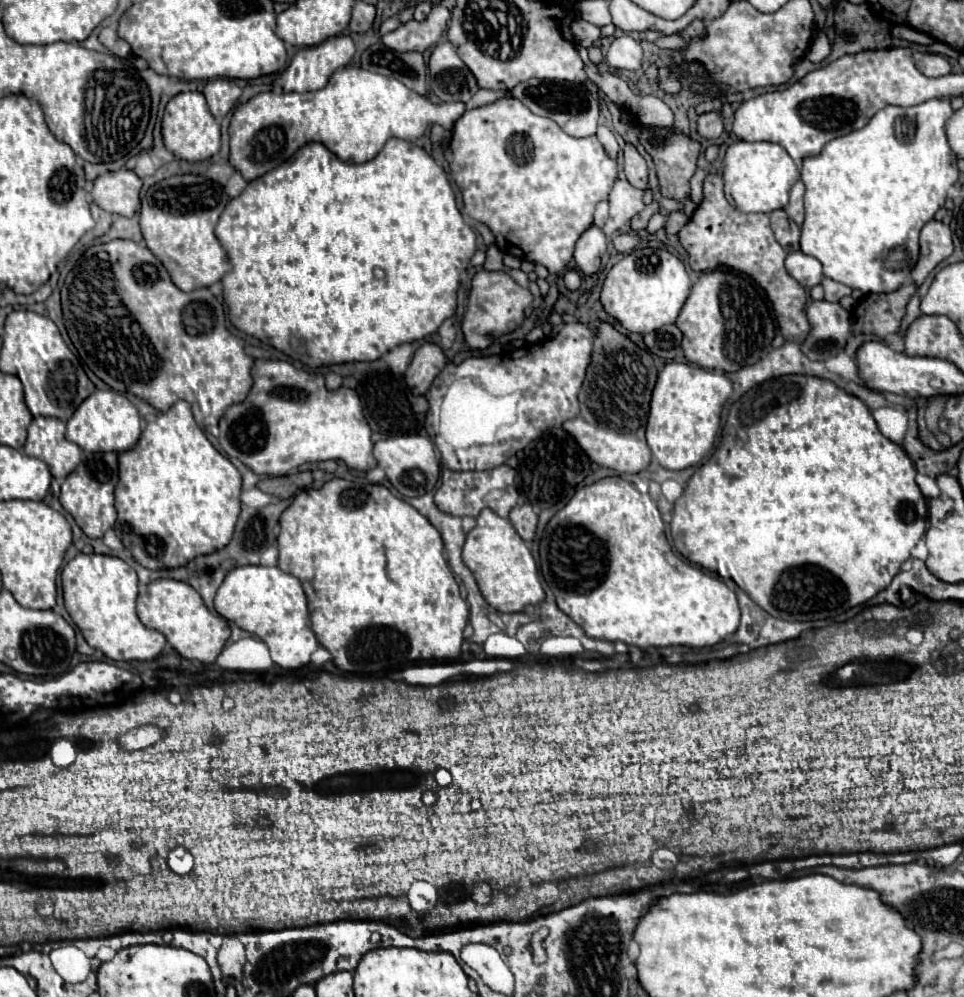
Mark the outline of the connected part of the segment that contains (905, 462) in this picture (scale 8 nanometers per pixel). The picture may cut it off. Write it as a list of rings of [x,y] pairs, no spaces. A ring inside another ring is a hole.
[[[784,375],[752,387],[730,407],[728,415],[730,415],[730,425],[726,419],[726,425],[722,429],[722,437],[714,449],[714,455],[692,475],[684,493],[674,503],[670,535],[678,553],[682,553],[688,561],[718,573],[723,579],[734,579],[734,583],[746,595],[750,595],[750,599],[756,605],[766,609],[770,615],[782,617],[786,621],[830,619],[834,617],[834,609],[846,611],[848,607],[862,605],[864,601],[872,599],[878,591],[886,589],[894,579],[894,575],[900,571],[902,563],[910,559],[910,551],[914,549],[914,545],[926,533],[928,505],[914,481],[916,469],[910,457],[902,451],[900,445],[892,443],[880,433],[870,409],[858,397],[846,393],[832,381],[810,377],[810,375]],[[790,409],[802,409],[802,431],[792,427],[792,423],[782,415],[782,413],[790,413]]]

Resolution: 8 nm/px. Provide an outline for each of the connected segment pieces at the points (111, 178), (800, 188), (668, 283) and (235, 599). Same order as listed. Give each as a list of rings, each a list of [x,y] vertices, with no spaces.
[[[120,169],[114,173],[104,173],[94,181],[92,199],[108,213],[134,217],[140,209],[140,187],[142,179],[134,171]]]
[[[796,181],[792,191],[790,191],[790,203],[786,205],[786,213],[798,223],[802,225],[804,221],[804,205],[802,205],[802,197],[804,197],[804,183]]]
[[[646,247],[632,251],[608,271],[602,285],[600,301],[604,305],[604,311],[610,317],[618,319],[624,329],[646,335],[654,329],[660,329],[662,325],[676,321],[690,295],[690,289],[690,277],[678,257],[674,257],[666,249]]]
[[[234,567],[220,585],[214,603],[224,619],[260,637],[268,645],[272,661],[282,669],[300,669],[308,665],[310,655],[318,649],[318,639],[310,627],[308,601],[302,583],[278,567]]]

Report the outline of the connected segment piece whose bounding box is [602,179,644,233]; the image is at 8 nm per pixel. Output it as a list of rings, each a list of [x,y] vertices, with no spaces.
[[[618,179],[610,191],[610,219],[602,227],[604,233],[614,233],[624,227],[636,213],[644,209],[642,191],[634,189],[626,179]]]

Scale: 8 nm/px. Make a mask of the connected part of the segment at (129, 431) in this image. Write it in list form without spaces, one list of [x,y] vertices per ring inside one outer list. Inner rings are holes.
[[[104,389],[96,391],[96,395],[90,395],[70,417],[66,439],[74,441],[84,451],[114,451],[124,453],[126,449],[132,449],[142,435],[142,421],[138,409],[120,393]]]

